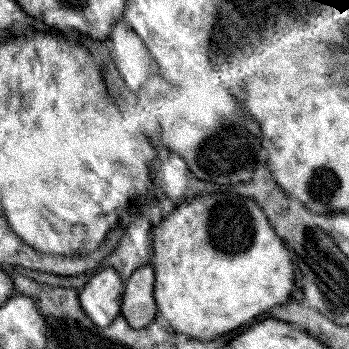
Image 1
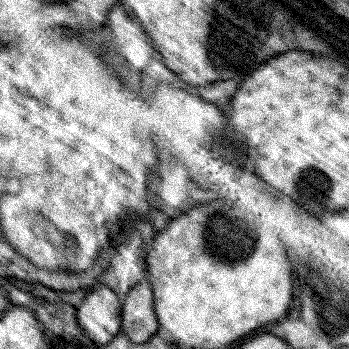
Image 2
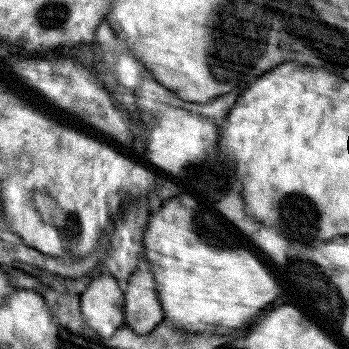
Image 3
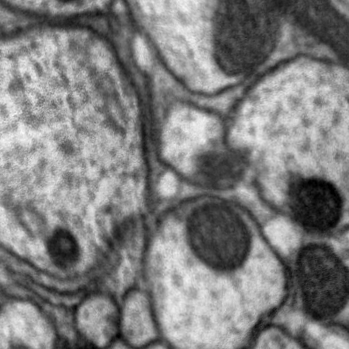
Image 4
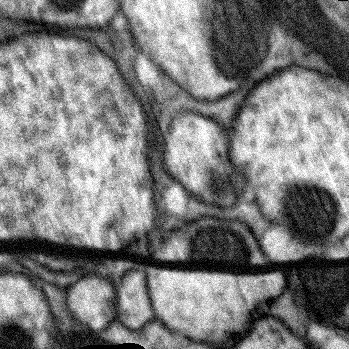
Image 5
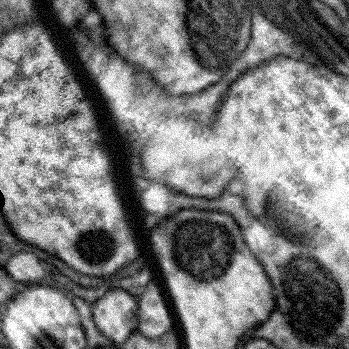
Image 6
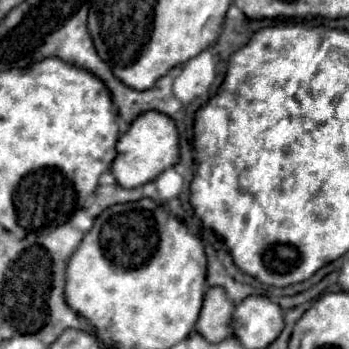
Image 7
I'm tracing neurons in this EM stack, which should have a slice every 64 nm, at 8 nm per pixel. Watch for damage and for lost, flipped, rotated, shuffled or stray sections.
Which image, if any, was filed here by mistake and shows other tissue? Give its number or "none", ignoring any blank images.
none

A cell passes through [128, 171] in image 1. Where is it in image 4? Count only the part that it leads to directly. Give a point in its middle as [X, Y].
[52, 122]

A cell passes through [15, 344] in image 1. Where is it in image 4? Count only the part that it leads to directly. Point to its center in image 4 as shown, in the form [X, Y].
[24, 341]

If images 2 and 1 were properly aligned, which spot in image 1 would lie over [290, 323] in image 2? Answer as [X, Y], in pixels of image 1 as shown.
[294, 304]

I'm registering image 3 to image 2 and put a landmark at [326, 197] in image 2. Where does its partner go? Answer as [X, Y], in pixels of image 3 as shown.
[313, 226]

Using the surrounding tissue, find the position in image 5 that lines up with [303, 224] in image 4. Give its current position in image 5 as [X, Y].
[302, 231]

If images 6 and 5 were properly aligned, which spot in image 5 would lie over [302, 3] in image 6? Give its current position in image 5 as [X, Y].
[314, 12]

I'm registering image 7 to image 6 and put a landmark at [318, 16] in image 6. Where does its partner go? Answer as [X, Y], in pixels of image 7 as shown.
[18, 16]

